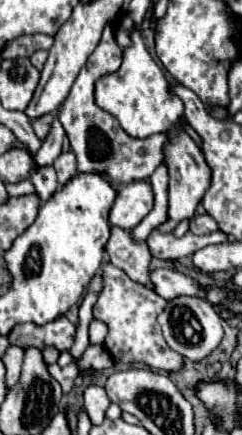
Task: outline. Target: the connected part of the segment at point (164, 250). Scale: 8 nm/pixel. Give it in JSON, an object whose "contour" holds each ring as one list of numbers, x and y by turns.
{"contour":[[158,228,152,230,152,234,148,236,148,246,154,258,160,260,178,260,184,256,194,254,196,250,208,246,208,244,216,244,216,242,226,242,226,234,224,232,212,232,206,236,196,236,192,232,186,232,182,238,176,238,172,232,164,234]]}

